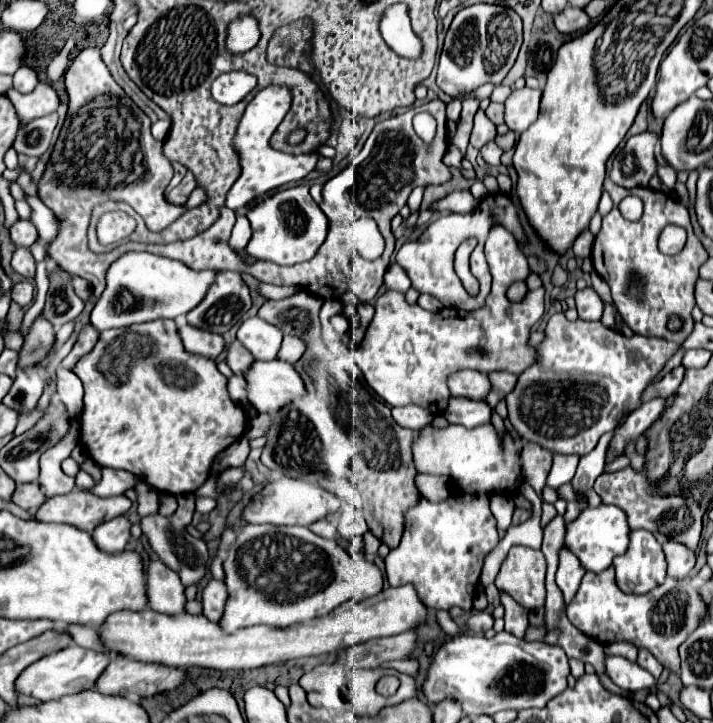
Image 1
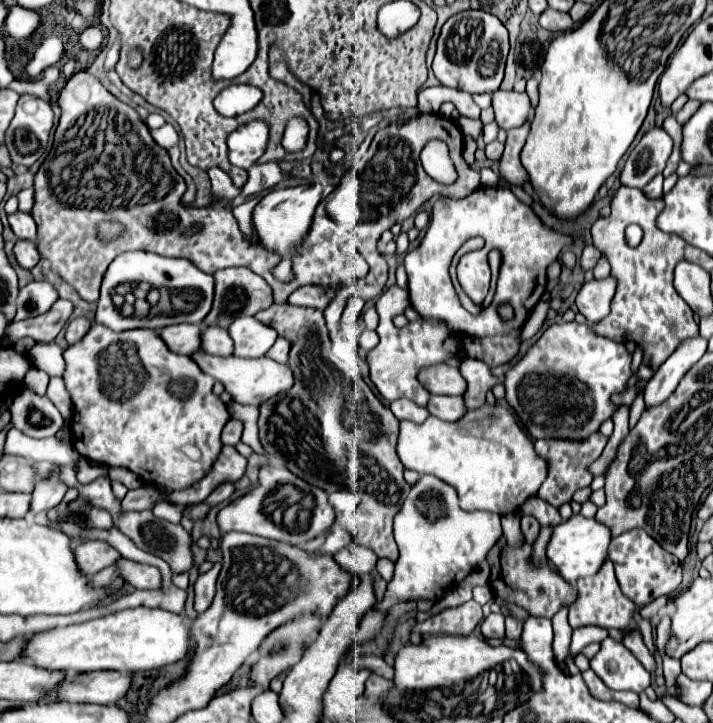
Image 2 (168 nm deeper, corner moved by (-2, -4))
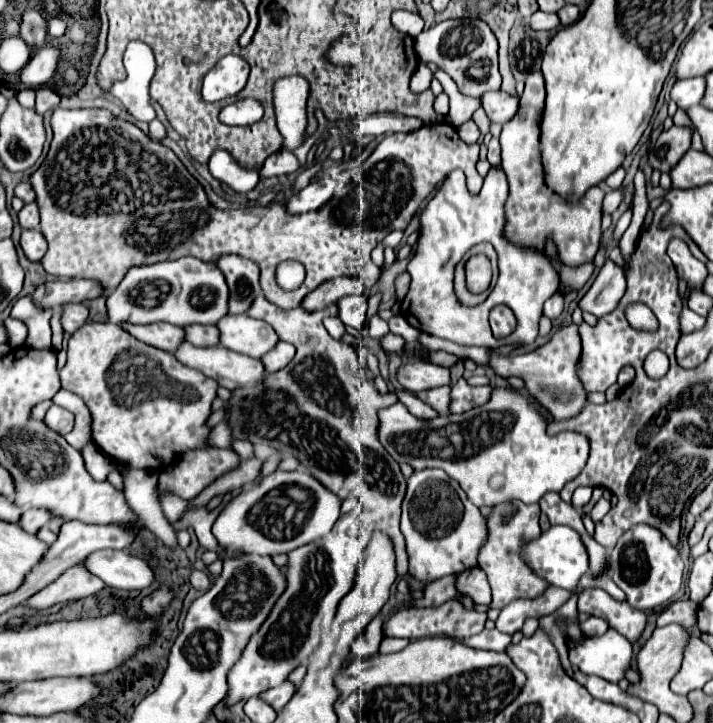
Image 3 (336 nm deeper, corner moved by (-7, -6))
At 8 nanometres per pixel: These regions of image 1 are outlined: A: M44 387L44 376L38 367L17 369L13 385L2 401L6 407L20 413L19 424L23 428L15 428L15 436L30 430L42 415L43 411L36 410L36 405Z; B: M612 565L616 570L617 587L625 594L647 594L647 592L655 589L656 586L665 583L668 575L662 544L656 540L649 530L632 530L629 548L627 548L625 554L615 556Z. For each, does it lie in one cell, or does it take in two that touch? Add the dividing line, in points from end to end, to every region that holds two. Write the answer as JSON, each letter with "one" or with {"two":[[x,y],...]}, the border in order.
{"A":"one","B":"one"}

